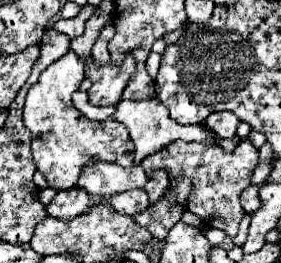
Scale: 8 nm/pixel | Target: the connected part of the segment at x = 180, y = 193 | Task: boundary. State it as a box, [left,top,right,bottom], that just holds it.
[133,178,191,240]

